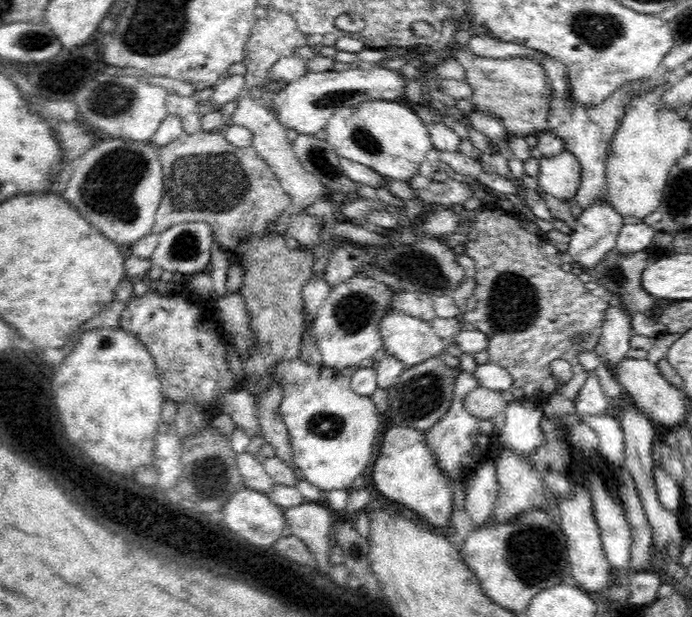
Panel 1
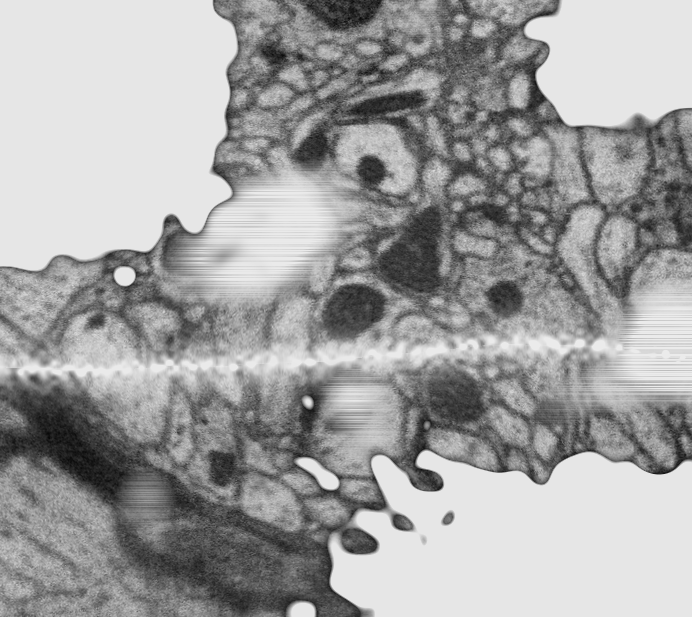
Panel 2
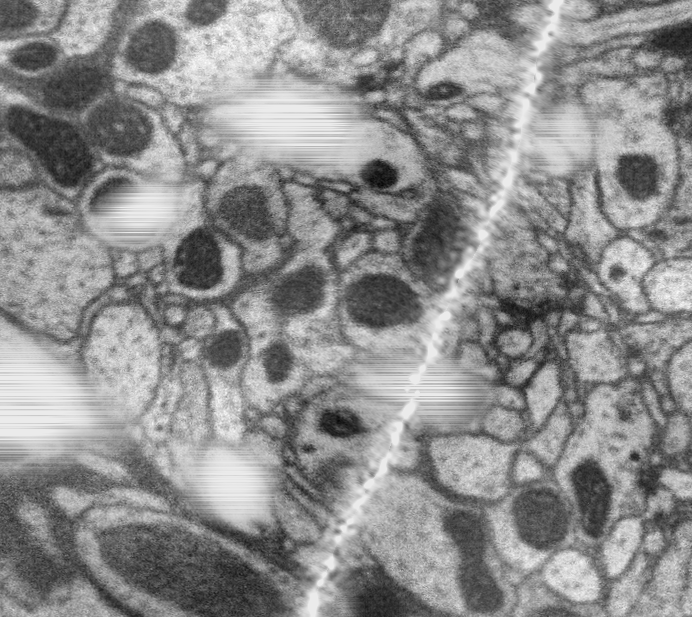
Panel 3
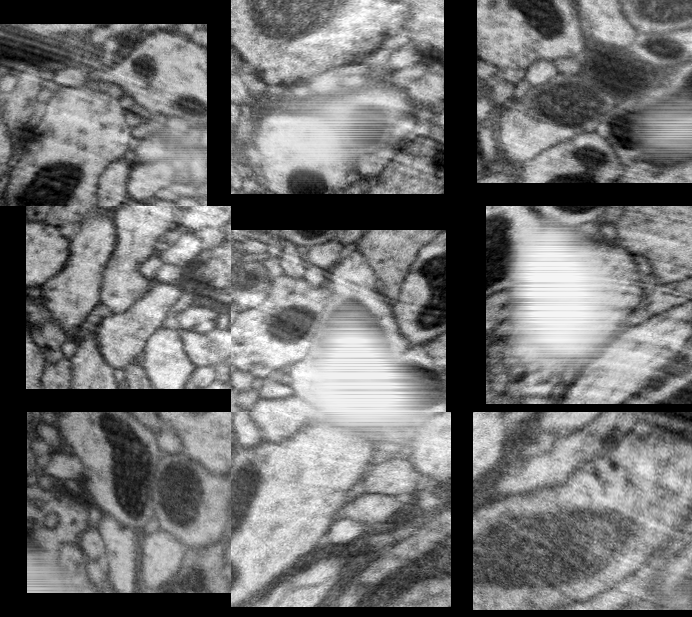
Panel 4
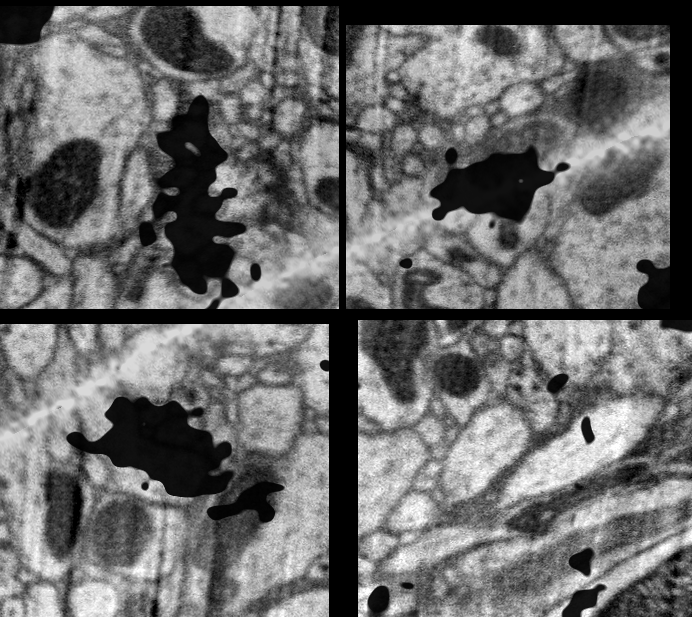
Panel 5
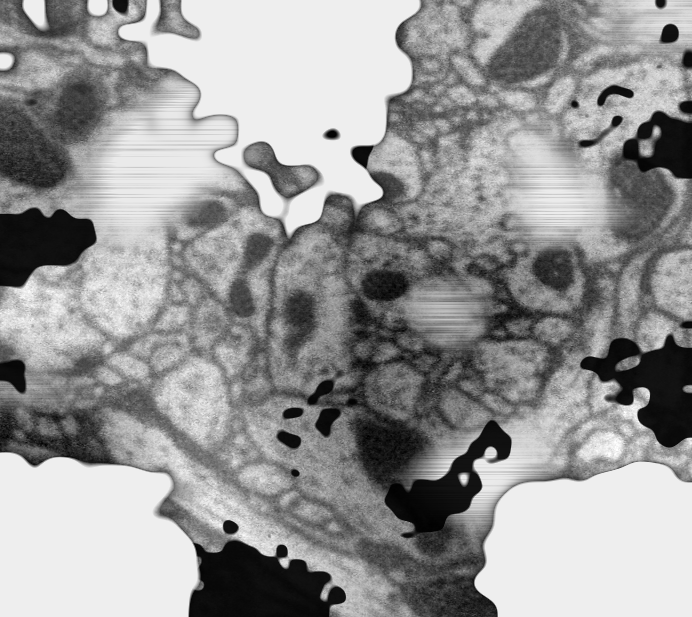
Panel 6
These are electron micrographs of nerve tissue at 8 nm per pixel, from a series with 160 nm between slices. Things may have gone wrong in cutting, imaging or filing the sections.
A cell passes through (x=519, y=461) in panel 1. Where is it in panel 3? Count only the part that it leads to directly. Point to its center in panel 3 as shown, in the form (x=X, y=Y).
(x=549, y=445)

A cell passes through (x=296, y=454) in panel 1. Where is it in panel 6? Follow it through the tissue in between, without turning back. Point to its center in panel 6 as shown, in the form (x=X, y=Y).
(x=392, y=391)

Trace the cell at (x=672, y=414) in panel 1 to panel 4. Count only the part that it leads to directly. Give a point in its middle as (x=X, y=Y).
(x=121, y=337)

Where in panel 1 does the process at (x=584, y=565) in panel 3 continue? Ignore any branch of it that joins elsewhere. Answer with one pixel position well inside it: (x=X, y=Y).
(x=562, y=616)

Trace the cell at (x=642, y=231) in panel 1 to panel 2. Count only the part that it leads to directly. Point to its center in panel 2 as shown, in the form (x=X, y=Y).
(x=619, y=237)

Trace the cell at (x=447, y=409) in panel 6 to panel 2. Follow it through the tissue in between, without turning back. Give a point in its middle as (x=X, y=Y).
(x=509, y=428)

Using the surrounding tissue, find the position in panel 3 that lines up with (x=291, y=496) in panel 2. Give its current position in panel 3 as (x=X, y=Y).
(x=273, y=510)

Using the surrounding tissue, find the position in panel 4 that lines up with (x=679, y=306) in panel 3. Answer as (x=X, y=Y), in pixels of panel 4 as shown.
(x=30, y=279)

